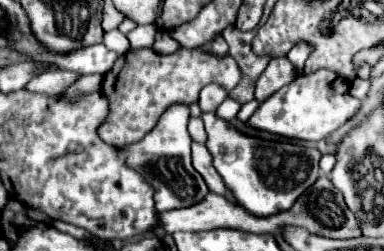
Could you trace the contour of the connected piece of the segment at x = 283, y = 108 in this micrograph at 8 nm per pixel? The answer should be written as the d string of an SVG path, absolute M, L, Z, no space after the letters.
M318 70L308 76L302 74L292 84L280 88L278 92L274 92L274 96L266 98L258 106L258 110L248 118L246 126L292 140L318 142L328 134L332 134L336 128L340 128L348 118L352 118L358 108L360 100L348 94L348 82L344 78L340 78L336 72L330 70Z

